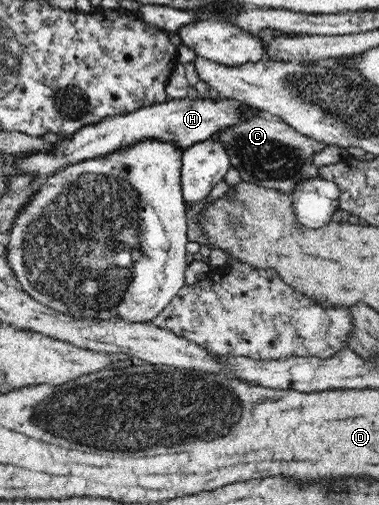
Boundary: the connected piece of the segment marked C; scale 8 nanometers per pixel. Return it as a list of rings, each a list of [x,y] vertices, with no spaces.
[[[257,109],[246,112],[244,120],[238,126],[224,129],[210,138],[221,141],[229,153],[231,166],[238,169],[243,181],[283,193],[291,193],[302,180],[319,176],[319,166],[312,163],[312,158],[327,146]]]

